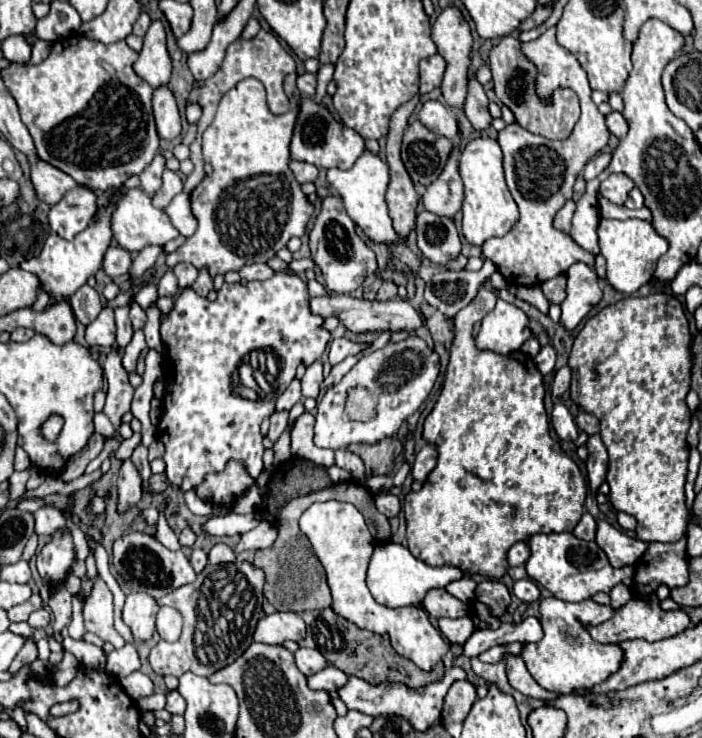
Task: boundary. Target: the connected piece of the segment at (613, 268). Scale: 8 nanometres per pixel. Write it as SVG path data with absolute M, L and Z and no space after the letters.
M630 218L630 220L600 220L598 226L600 252L606 258L606 280L624 294L632 294L640 290L654 278L656 262L666 254L668 242L662 238L654 226L646 220Z

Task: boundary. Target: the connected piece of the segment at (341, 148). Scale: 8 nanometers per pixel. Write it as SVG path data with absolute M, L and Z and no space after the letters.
M304 98L300 104L300 114L298 114L298 122L294 128L294 136L292 136L292 144L290 144L290 156L294 160L302 160L302 162L310 162L318 168L340 168L340 170L350 170L354 166L354 162L364 154L366 146L364 146L364 138L352 130L342 126L326 108L322 108L320 104L314 104L312 98Z

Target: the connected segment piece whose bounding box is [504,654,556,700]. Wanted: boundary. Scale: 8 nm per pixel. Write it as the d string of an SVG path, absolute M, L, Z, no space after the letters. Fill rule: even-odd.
M506 654L506 672L508 672L508 680L510 684L522 692L524 696L532 696L532 698L540 698L540 700L552 700L556 694L550 694L548 690L544 690L542 686L538 686L538 682L530 676L526 662L516 656L516 654Z

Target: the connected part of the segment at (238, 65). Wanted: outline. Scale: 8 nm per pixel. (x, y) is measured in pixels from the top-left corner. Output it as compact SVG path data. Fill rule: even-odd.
M260 30L252 40L238 40L238 42L232 42L228 46L228 52L224 56L224 62L222 66L218 68L218 72L208 78L204 84L194 84L194 90L190 92L190 98L188 100L196 100L200 106L202 106L202 118L198 122L198 134L196 134L196 140L190 144L190 150L192 150L192 164L194 164L194 170L192 174L186 178L184 182L184 192L190 194L198 184L200 180L204 178L204 160L202 160L202 148L200 148L200 142L202 142L202 132L208 128L208 124L214 120L214 114L216 114L216 106L220 102L220 98L232 88L236 86L240 80L244 78L256 78L264 84L266 88L266 96L268 96L268 108L272 114L284 114L288 112L290 108L290 102L282 90L282 80L286 78L286 74L294 72L296 64L294 64L294 58L282 48L282 44L278 42L278 38L272 34L272 32L266 32L266 30Z

